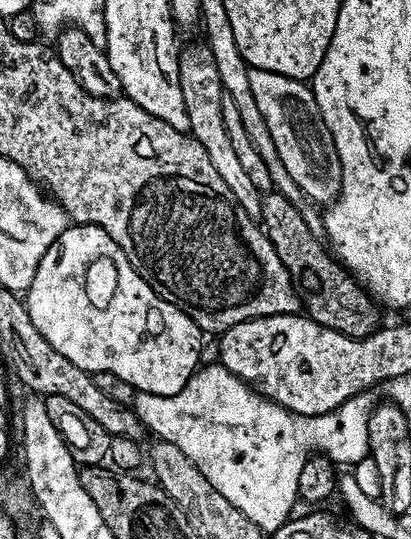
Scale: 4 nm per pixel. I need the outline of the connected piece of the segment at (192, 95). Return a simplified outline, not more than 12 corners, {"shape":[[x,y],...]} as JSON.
{"shape":[[207,42],[179,52],[190,133],[238,205],[262,194],[222,121],[224,86]]}

